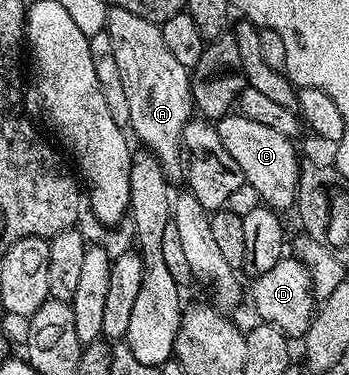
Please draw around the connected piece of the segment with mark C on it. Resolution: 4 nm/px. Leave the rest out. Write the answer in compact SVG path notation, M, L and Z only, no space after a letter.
M239 113L225 115L215 124L215 128L230 157L234 157L242 168L244 182L258 189L261 200L280 213L284 213L287 207L288 210L295 208L302 166L302 159L296 156L297 144L287 135L270 129L270 125L258 125L258 121Z

